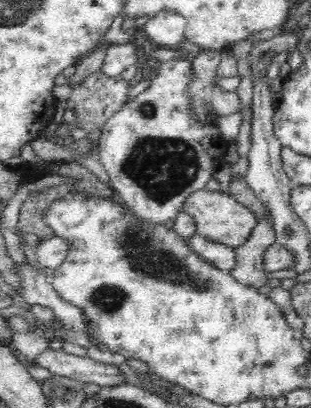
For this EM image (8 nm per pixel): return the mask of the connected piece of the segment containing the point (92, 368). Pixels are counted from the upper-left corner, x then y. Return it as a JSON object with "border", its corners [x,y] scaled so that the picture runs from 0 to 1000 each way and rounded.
{"border":[[[161,850],[113,875],[116,897],[154,907],[164,917],[219,926],[267,939],[299,939],[328,951],[392,944],[392,924],[373,897],[322,892],[286,875],[215,868],[203,855]]]}

